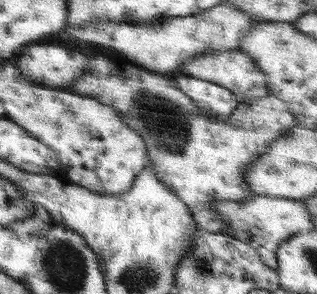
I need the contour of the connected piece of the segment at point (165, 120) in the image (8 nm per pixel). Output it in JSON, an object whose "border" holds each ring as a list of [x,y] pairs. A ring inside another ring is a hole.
{"border":[[[94,56],[88,58],[90,63],[90,70],[86,74],[82,74],[76,82],[68,84],[67,90],[78,94],[79,96],[86,96],[87,98],[94,98],[101,102],[101,104],[114,105],[118,109],[118,113],[122,115],[124,123],[134,129],[146,143],[148,149],[148,165],[154,167],[156,177],[170,187],[172,191],[176,192],[178,199],[182,199],[194,221],[200,230],[210,231],[211,233],[222,233],[226,221],[222,219],[222,215],[216,213],[216,209],[210,209],[210,202],[216,200],[234,200],[238,204],[242,204],[244,200],[252,198],[252,189],[248,187],[248,183],[242,179],[248,170],[248,164],[256,162],[274,140],[280,140],[294,124],[300,124],[296,117],[292,115],[291,108],[286,104],[286,101],[270,94],[264,98],[250,100],[248,103],[239,104],[239,106],[226,118],[210,118],[205,116],[200,109],[190,100],[184,92],[182,92],[170,75],[162,75],[161,73],[146,70],[141,66],[137,66],[132,62],[132,66],[124,66],[112,62],[106,56]]]}

